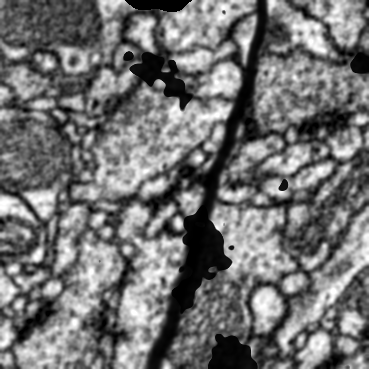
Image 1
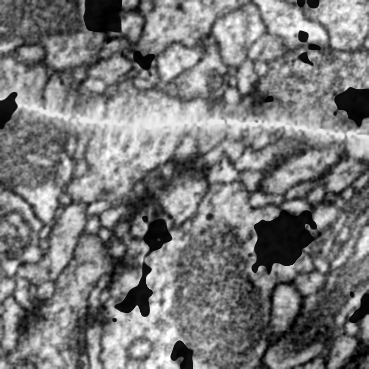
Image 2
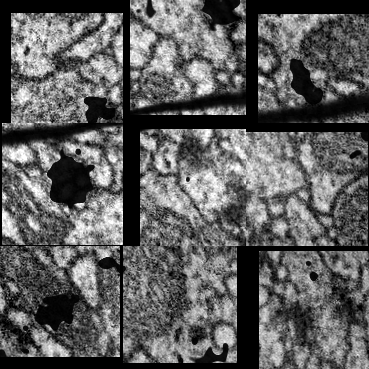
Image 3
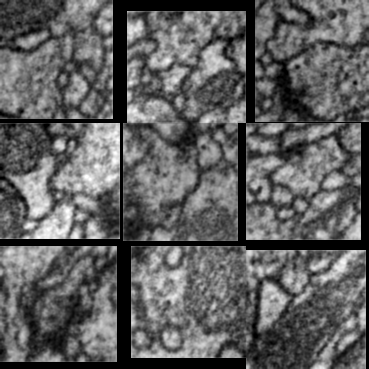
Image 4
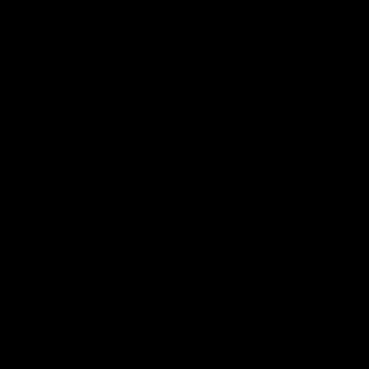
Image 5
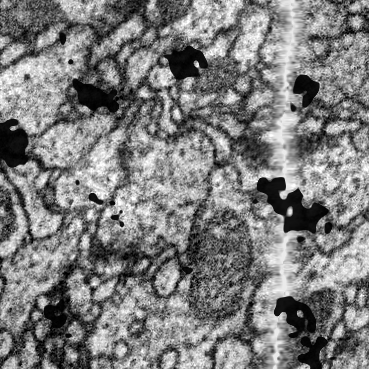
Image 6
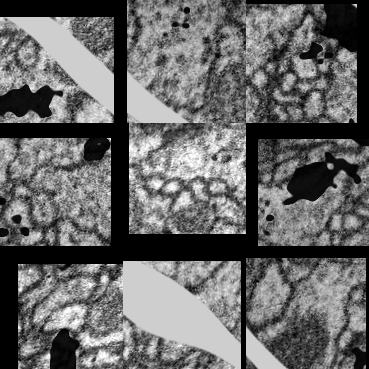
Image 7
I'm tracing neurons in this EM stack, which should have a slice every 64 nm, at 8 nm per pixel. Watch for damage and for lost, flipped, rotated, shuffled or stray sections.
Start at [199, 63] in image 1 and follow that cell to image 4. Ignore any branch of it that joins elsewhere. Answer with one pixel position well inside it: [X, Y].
[171, 81]

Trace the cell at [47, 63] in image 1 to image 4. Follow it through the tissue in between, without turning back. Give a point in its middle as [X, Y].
[28, 42]

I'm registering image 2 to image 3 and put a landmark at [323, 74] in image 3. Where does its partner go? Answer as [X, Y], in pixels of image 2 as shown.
[54, 36]

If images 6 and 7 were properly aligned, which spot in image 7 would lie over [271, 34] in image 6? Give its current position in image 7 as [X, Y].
[18, 157]

